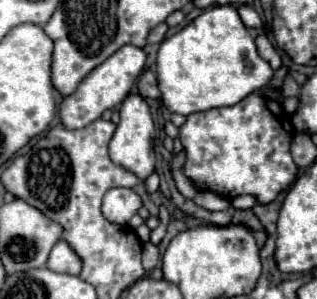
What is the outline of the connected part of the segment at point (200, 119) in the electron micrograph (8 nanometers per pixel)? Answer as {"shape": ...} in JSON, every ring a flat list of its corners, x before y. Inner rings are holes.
{"shape":[[251,93,243,101,233,107,209,109,201,113,193,113,187,117,183,127,179,129,179,139,185,151,183,175,195,183,199,191,213,191,225,199,235,199,239,195,253,195,257,203,267,205,275,201,275,197,289,189,297,179,297,165,291,159,289,145,295,135,295,127,291,125,291,115,285,113,281,101]]}

